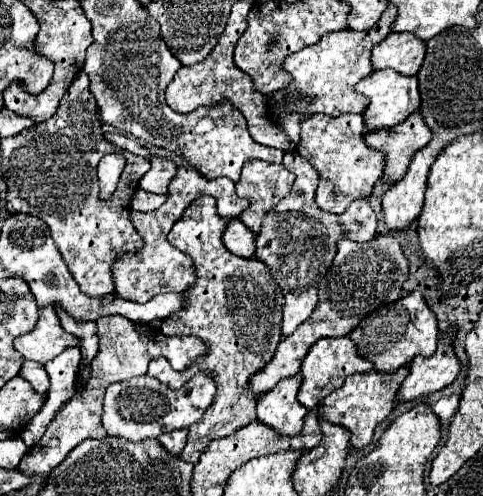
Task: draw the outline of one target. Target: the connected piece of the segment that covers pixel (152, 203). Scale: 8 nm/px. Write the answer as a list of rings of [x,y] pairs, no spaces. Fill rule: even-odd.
[[[138,189],[131,199],[130,209],[136,209],[136,211],[154,211],[164,201],[166,201],[166,195],[154,195],[154,193]]]

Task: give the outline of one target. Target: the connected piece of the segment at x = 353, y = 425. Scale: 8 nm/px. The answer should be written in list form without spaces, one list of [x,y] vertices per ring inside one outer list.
[[[408,365],[394,371],[394,393],[392,393],[392,375],[378,373],[378,371],[350,375],[350,377],[346,377],[346,381],[340,389],[332,391],[328,397],[322,399],[322,403],[318,403],[318,413],[322,419],[326,419],[330,423],[344,425],[352,433],[350,443],[356,449],[364,449],[372,441],[374,427],[390,415],[390,411],[396,403],[396,391],[402,385],[402,381],[406,379],[406,375],[408,375]]]

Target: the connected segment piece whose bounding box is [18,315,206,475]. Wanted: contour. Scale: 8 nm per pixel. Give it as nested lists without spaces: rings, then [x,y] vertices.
[[[120,315],[100,317],[97,320],[97,328],[97,335],[100,337],[100,351],[92,359],[88,375],[80,381],[74,397],[68,401],[68,405],[66,405],[68,413],[62,413],[62,409],[60,409],[60,413],[48,425],[42,439],[22,457],[18,467],[24,473],[48,475],[84,439],[104,439],[106,437],[106,429],[102,427],[102,421],[100,421],[102,401],[104,401],[104,393],[106,393],[108,385],[112,385],[114,381],[124,381],[124,379],[144,375],[148,371],[148,363],[160,355],[164,355],[176,371],[182,371],[196,357],[206,353],[206,347],[198,337],[166,337],[156,327],[150,327],[144,323],[134,323]]]

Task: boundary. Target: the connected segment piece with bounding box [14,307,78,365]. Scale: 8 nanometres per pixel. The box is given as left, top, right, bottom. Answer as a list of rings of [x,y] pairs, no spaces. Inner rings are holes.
[[[40,307],[38,313],[38,327],[14,339],[14,349],[24,359],[45,365],[62,353],[62,347],[78,345],[78,339],[60,327],[60,321],[52,307]]]

